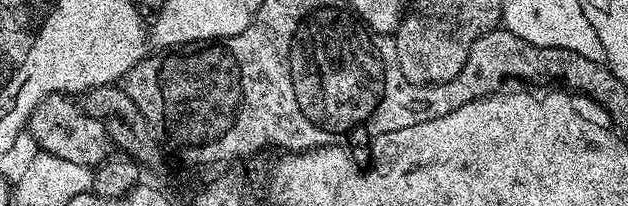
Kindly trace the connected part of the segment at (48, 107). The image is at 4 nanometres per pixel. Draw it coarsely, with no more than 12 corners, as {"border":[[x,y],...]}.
{"border":[[68,94],[42,98],[26,130],[39,151],[95,169],[102,122]]}

